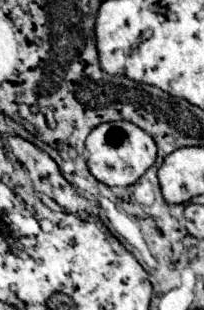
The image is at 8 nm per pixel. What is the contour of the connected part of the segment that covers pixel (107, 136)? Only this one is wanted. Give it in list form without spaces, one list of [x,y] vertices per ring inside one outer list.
[[[109,121],[97,125],[87,141],[87,165],[97,181],[109,187],[129,187],[133,185],[157,159],[157,145],[149,133],[131,121]]]

